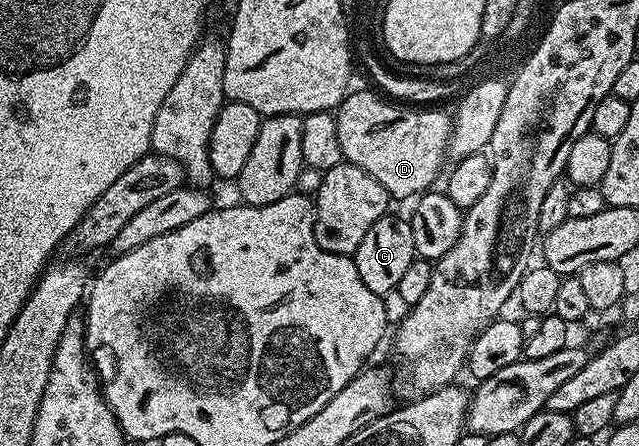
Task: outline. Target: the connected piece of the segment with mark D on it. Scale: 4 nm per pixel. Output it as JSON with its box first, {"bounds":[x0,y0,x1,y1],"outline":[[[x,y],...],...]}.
{"bounds":[334,89,453,199],"outline":[[[357,89],[348,92],[334,110],[344,162],[369,171],[369,175],[385,187],[388,198],[415,199],[428,192],[439,172],[440,177],[444,172],[443,156],[447,153],[447,144],[450,146],[453,141],[452,114],[442,113],[439,107],[404,107],[384,99],[378,92]]]}

